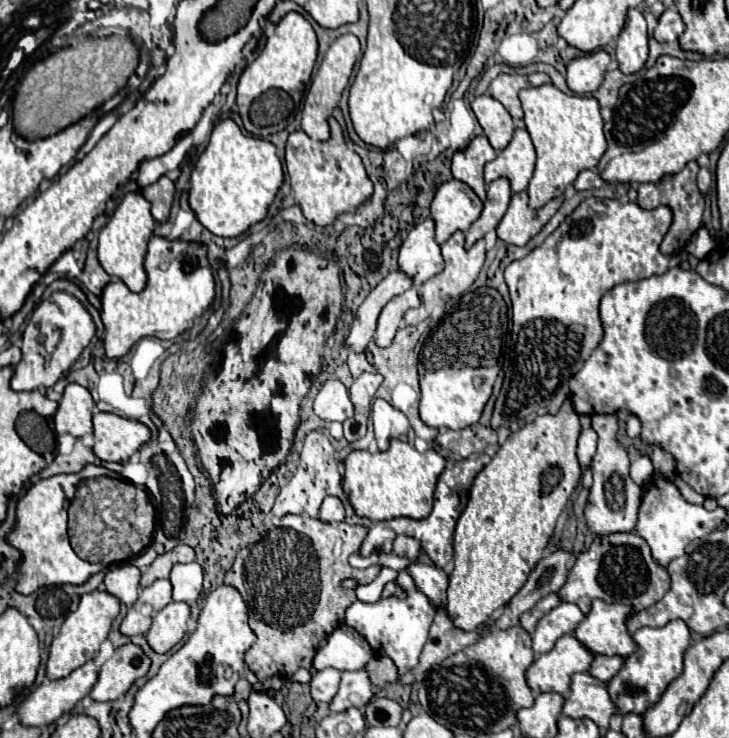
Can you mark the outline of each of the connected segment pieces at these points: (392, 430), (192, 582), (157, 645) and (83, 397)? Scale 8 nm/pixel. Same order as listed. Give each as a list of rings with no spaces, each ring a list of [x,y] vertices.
[[[384,399],[374,401],[372,423],[374,423],[374,433],[376,433],[376,441],[378,441],[380,451],[386,451],[392,439],[408,433],[408,429],[410,429],[406,415],[402,411],[394,409]]]
[[[196,561],[178,563],[172,567],[170,581],[174,587],[174,601],[194,603],[202,591],[202,567]]]
[[[170,603],[156,617],[146,633],[150,647],[156,653],[168,653],[186,633],[186,621],[190,617],[190,605]]]
[[[70,383],[54,415],[56,433],[58,435],[68,433],[72,437],[82,437],[86,433],[92,433],[92,409],[94,409],[94,399],[90,391],[78,383]]]

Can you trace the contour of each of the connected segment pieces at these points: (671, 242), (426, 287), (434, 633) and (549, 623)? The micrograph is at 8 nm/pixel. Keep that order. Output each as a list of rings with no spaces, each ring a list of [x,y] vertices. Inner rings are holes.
[[[690,161],[682,173],[676,173],[672,177],[666,177],[658,183],[642,183],[638,187],[638,205],[642,209],[654,209],[660,205],[670,207],[674,219],[672,225],[660,245],[660,253],[664,255],[672,255],[676,251],[682,251],[684,245],[688,243],[688,239],[702,227],[702,213],[704,213],[704,195],[700,193],[700,189],[696,187],[696,173],[698,173],[698,163]]]
[[[456,231],[456,233],[442,245],[442,257],[444,257],[444,261],[446,261],[446,267],[444,267],[444,271],[442,271],[440,275],[436,275],[436,277],[432,277],[432,279],[424,281],[424,283],[418,287],[418,293],[422,295],[422,305],[420,305],[418,309],[410,309],[410,311],[404,315],[404,319],[406,319],[408,325],[416,325],[416,323],[428,319],[430,313],[432,313],[432,309],[438,305],[438,297],[440,297],[440,305],[446,305],[448,299],[460,297],[460,295],[464,295],[464,293],[470,289],[470,285],[476,281],[476,277],[478,277],[478,273],[480,273],[480,267],[484,265],[484,257],[486,257],[484,239],[480,239],[478,243],[474,243],[472,249],[464,249],[464,233],[462,233],[462,231]]]
[[[442,609],[436,613],[434,623],[430,627],[430,637],[422,649],[420,665],[406,671],[398,681],[402,685],[410,685],[418,673],[426,673],[432,665],[442,663],[446,657],[462,651],[464,647],[472,645],[474,641],[480,639],[478,631],[460,631],[452,625],[448,613]]]
[[[560,603],[558,607],[554,607],[536,625],[536,631],[532,635],[532,647],[534,647],[534,651],[538,655],[550,651],[556,645],[556,641],[562,635],[572,633],[584,617],[586,615],[574,603]]]

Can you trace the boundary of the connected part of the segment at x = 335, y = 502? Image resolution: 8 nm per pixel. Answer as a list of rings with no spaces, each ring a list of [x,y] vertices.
[[[326,497],[324,499],[322,521],[344,521],[344,503],[338,497]]]

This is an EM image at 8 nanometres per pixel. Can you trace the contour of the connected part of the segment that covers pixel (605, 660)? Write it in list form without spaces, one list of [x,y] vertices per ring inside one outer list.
[[[596,655],[590,667],[590,675],[598,677],[600,681],[610,681],[610,677],[614,677],[614,673],[618,673],[618,669],[622,667],[622,661],[624,657],[618,657],[618,655],[612,655],[612,657]]]

